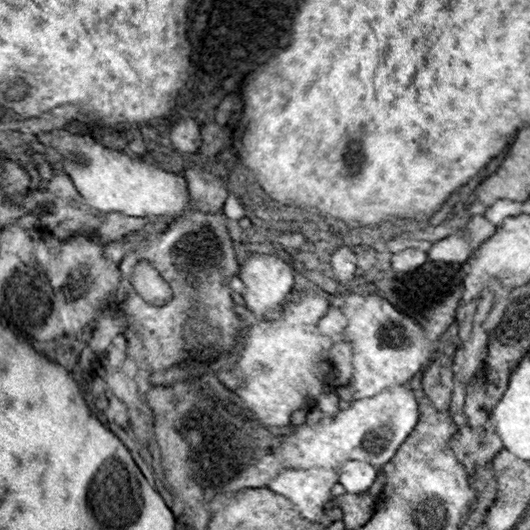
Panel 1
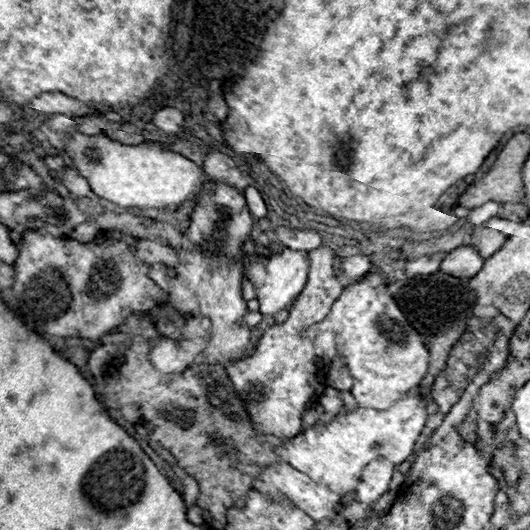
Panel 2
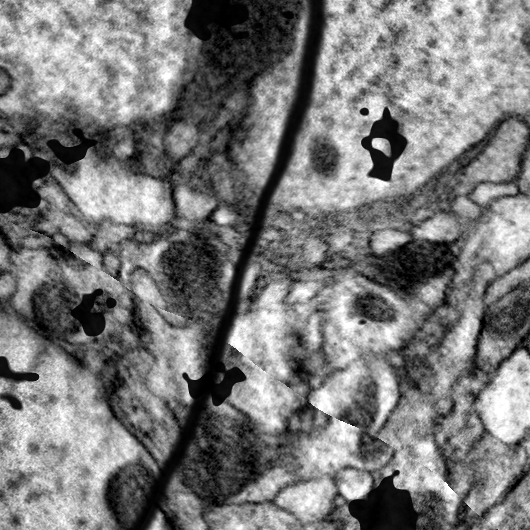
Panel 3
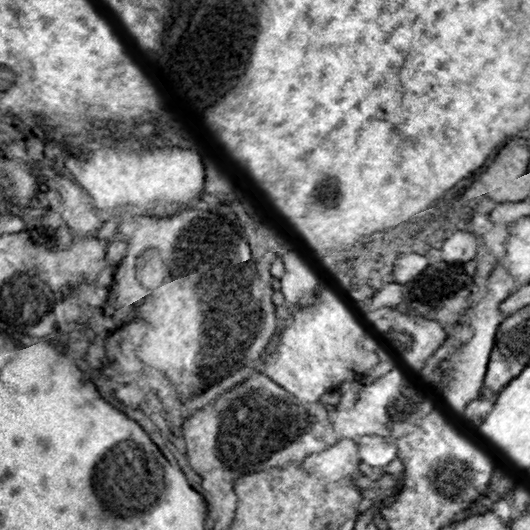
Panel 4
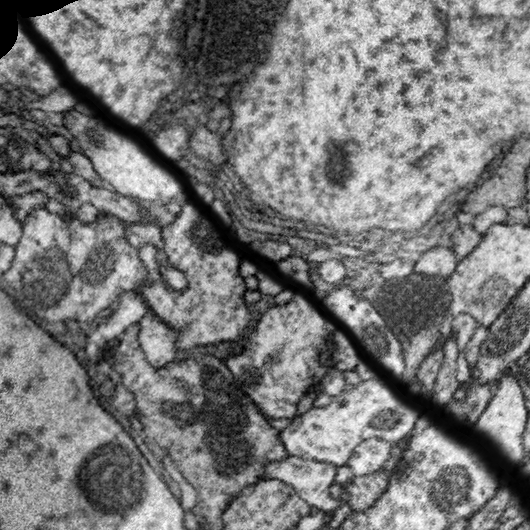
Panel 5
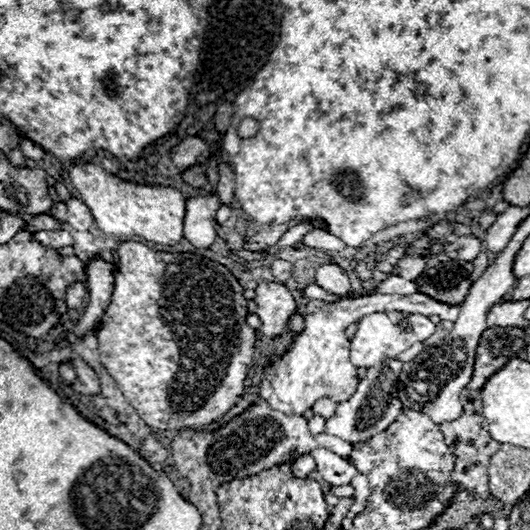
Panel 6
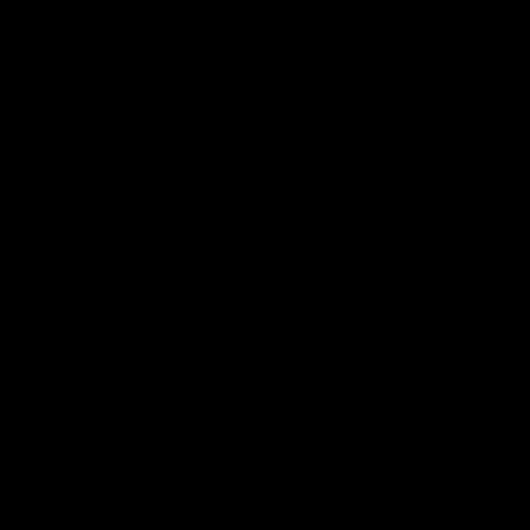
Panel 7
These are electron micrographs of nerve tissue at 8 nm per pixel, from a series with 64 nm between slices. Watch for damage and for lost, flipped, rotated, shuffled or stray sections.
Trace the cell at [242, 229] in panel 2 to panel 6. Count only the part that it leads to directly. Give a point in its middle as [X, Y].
[178, 341]

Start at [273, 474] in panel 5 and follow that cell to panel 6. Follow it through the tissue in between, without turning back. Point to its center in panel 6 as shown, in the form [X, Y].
[305, 467]

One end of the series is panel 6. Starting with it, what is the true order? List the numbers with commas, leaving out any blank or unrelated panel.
6, 4, 3, 1, 5, 2

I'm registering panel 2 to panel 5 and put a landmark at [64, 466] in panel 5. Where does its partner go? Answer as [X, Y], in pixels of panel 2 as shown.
[68, 478]

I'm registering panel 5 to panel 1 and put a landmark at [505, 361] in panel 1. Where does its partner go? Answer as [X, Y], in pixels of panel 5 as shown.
[486, 381]

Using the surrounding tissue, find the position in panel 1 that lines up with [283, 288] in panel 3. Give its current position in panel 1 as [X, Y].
[318, 309]

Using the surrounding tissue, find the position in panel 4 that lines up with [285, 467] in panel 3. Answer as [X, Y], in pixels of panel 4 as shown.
[312, 434]

